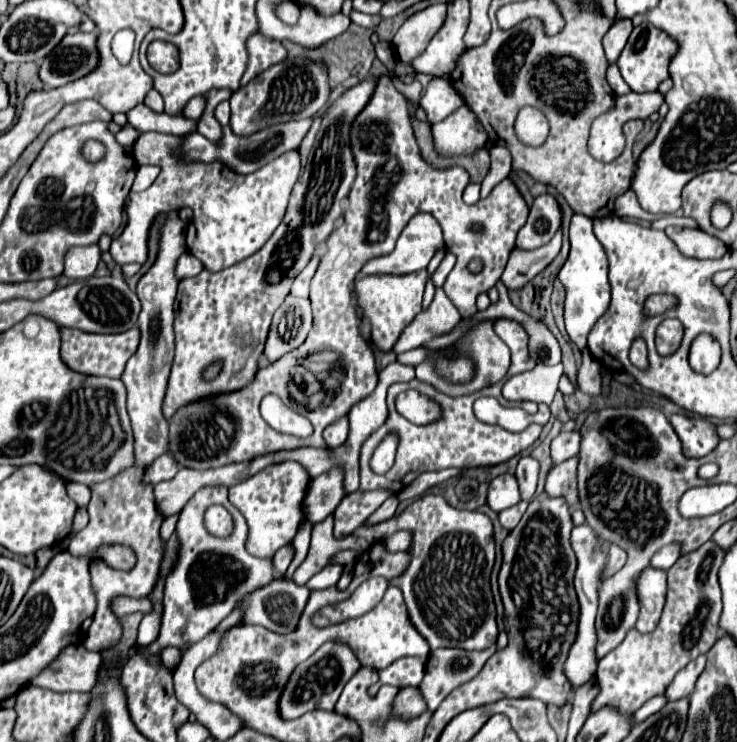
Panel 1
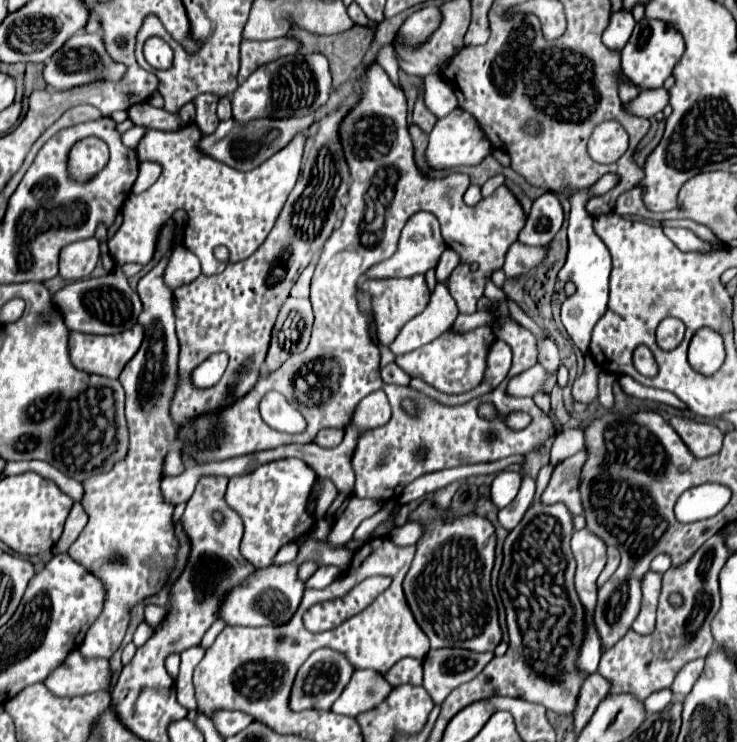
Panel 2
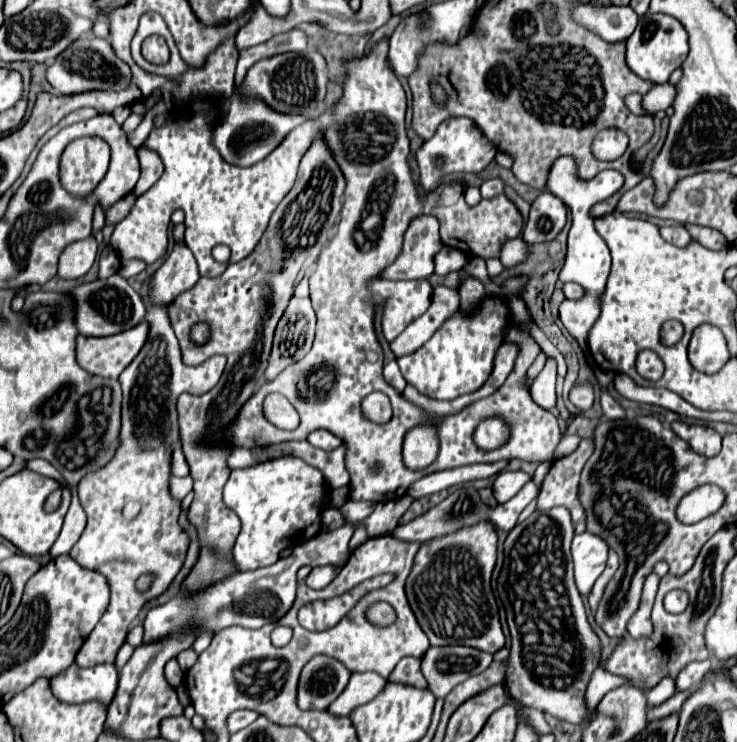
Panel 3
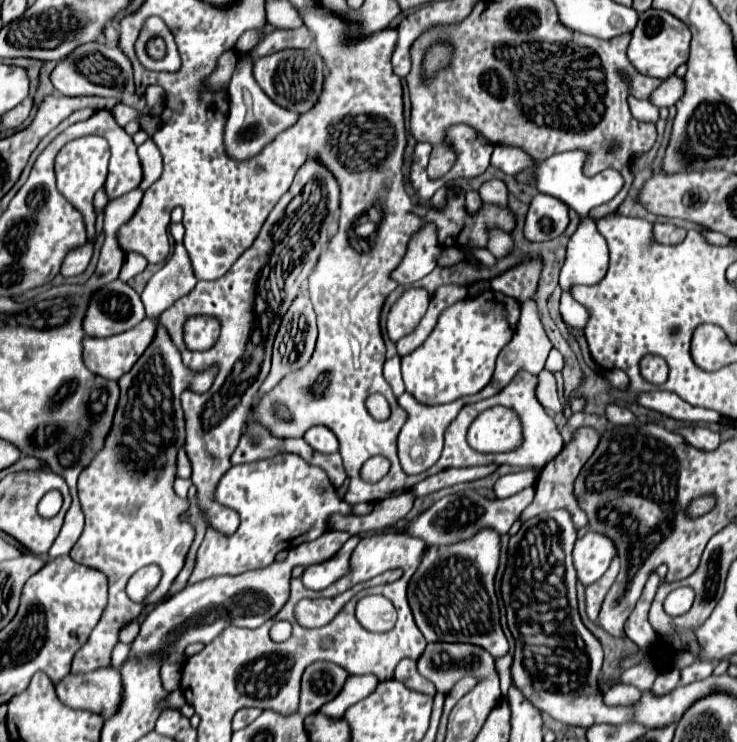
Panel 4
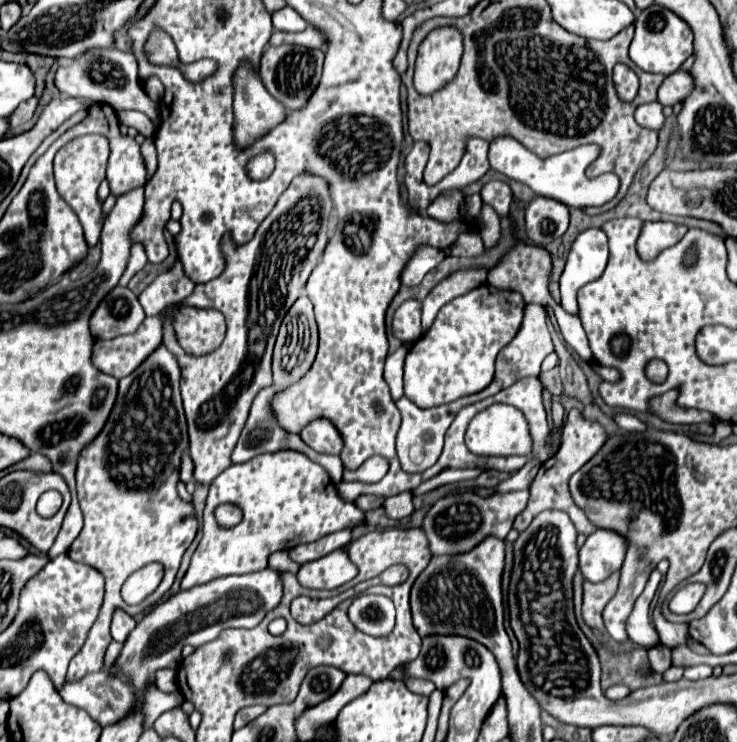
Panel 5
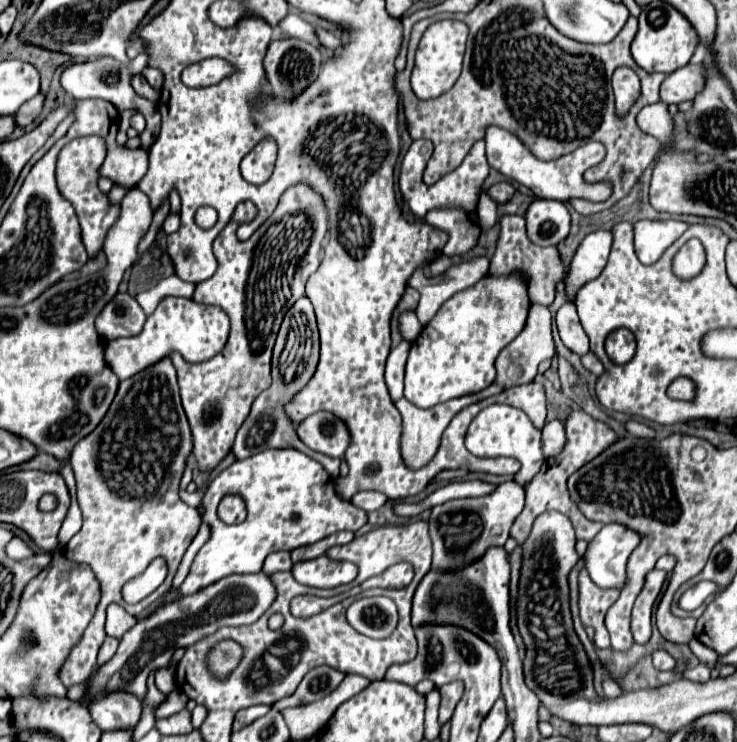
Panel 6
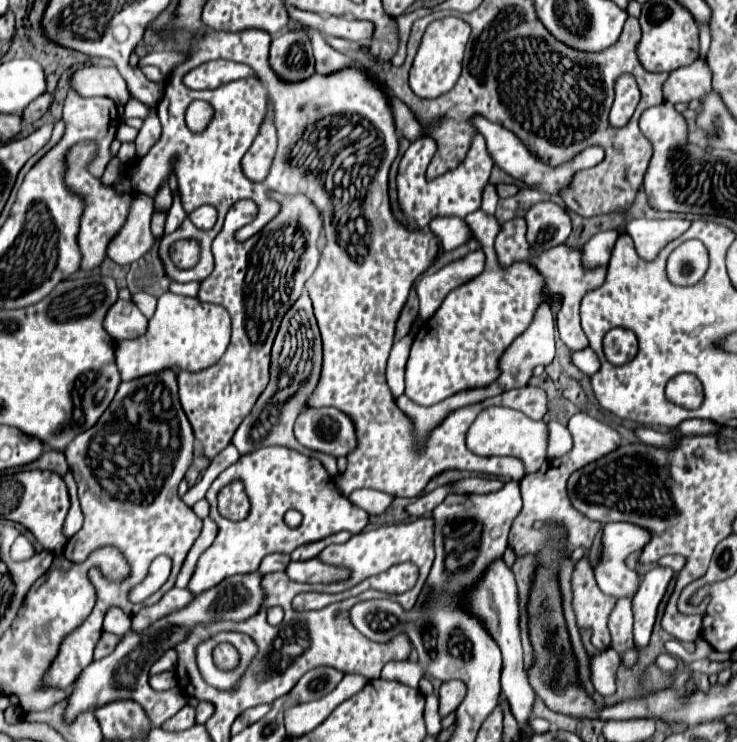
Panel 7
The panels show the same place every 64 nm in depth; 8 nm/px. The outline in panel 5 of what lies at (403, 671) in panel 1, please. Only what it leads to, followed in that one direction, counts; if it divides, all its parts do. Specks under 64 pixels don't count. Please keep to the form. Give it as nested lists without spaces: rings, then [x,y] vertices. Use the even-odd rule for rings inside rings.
[[[404,678],[404,684],[406,684],[412,692],[424,694],[424,696],[430,696],[430,694],[436,690],[436,686],[434,686],[430,680],[422,680],[422,678]]]

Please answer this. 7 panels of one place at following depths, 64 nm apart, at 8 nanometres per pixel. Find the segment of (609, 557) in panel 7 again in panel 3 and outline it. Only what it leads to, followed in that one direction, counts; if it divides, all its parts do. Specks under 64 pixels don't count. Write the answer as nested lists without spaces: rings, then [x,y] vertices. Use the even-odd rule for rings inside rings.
[[[590,532],[576,534],[572,540],[572,558],[574,558],[576,586],[578,586],[580,594],[588,598],[596,578],[606,568],[608,544],[604,544],[604,540],[600,540],[600,536],[590,534]]]

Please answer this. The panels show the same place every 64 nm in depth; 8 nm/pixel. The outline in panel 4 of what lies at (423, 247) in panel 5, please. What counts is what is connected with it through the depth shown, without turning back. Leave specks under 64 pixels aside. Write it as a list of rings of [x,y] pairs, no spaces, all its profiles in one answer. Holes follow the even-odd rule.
[[[432,222],[424,224],[418,232],[412,234],[402,262],[392,272],[392,280],[402,286],[412,286],[414,282],[420,282],[436,268],[436,256],[440,254],[440,250],[442,248],[436,238],[436,226]]]

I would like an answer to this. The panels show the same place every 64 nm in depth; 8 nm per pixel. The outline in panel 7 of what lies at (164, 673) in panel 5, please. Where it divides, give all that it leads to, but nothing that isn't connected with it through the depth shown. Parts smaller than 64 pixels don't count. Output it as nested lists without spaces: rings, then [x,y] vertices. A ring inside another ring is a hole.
[[[160,672],[156,676],[150,678],[150,686],[154,690],[170,690],[174,688],[178,682],[176,682],[176,674],[174,672]]]

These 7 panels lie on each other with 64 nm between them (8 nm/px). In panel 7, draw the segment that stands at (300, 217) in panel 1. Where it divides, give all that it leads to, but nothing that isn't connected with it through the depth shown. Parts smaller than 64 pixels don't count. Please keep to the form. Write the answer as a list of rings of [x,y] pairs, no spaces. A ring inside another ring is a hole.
[[[294,194],[294,196],[280,196],[280,212],[250,240],[238,242],[234,240],[233,226],[242,228],[248,222],[256,218],[256,204],[254,202],[238,202],[228,211],[222,232],[214,238],[212,242],[212,254],[216,260],[214,272],[202,280],[200,290],[198,290],[198,300],[200,302],[210,302],[210,304],[220,304],[228,310],[232,318],[232,340],[214,366],[200,370],[200,372],[186,372],[178,370],[178,386],[180,386],[180,402],[182,408],[192,424],[196,440],[202,444],[202,456],[212,460],[218,456],[230,442],[240,426],[240,422],[250,414],[252,406],[256,404],[258,396],[266,388],[270,380],[270,348],[274,342],[274,336],[278,332],[278,326],[288,312],[288,308],[300,298],[304,290],[304,282],[312,276],[312,272],[318,266],[320,250],[318,250],[318,238],[322,230],[322,214],[320,210],[312,204],[312,200],[304,194]],[[230,484],[218,496],[218,510],[228,520],[244,520],[248,516],[248,508],[248,496],[244,496],[244,488],[240,488],[240,484]]]

